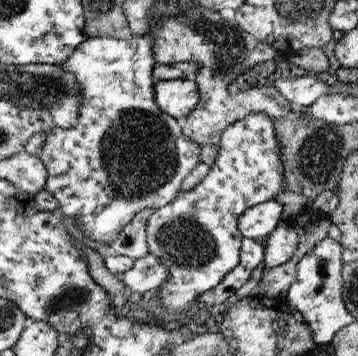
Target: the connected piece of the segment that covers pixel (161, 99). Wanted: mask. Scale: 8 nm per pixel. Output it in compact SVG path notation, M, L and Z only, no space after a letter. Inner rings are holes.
M161 80L155 84L155 101L165 113L182 121L200 102L195 80Z

